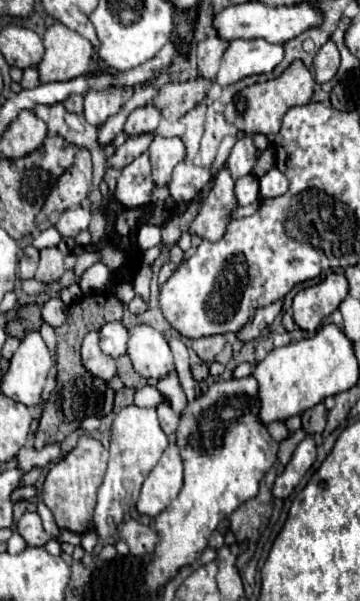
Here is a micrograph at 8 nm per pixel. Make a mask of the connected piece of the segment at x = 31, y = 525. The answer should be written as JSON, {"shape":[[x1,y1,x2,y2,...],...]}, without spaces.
{"shape":[[26,511,22,515,22,519,18,521,18,533,22,535,22,539,26,541,28,547,44,547,52,539,44,531,40,515,38,513,30,513,30,511]]}

